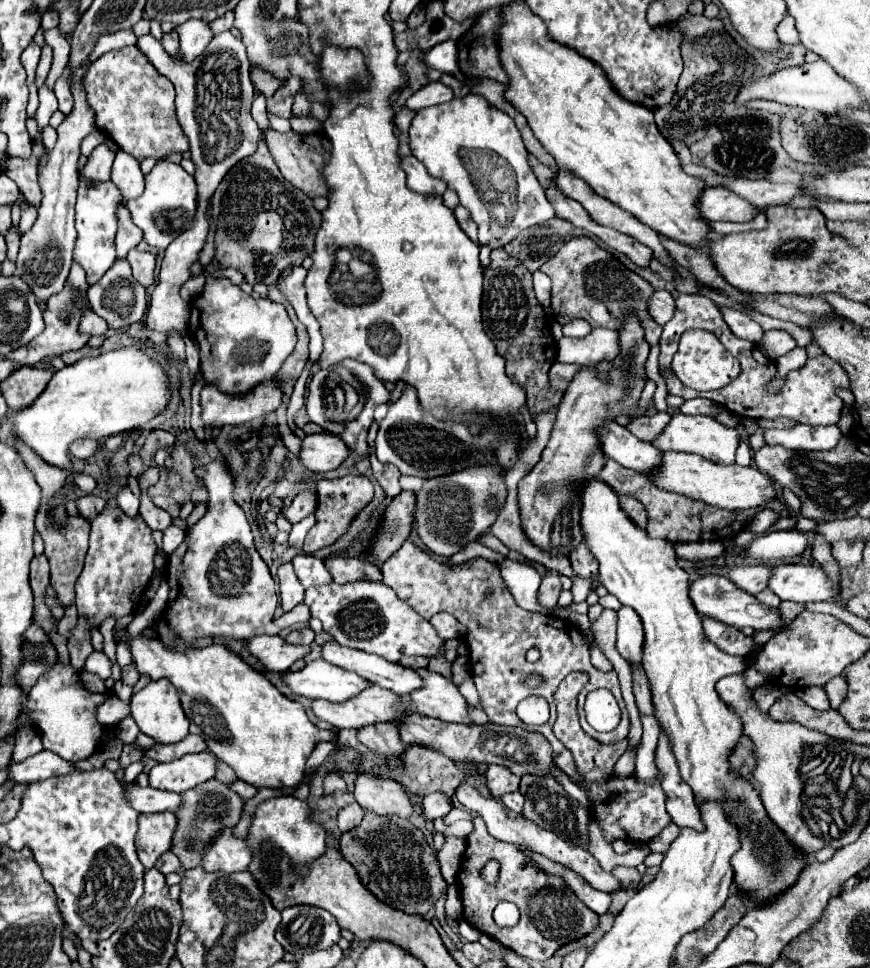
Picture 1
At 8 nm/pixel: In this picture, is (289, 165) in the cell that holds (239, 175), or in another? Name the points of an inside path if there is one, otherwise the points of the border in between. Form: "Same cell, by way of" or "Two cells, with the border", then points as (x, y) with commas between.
Two cells, with the border (261, 139), (264, 139), (264, 142), (268, 145), (268, 150), (274, 162), (278, 165), (282, 176), (292, 186), (299, 188), (306, 196), (313, 199)

